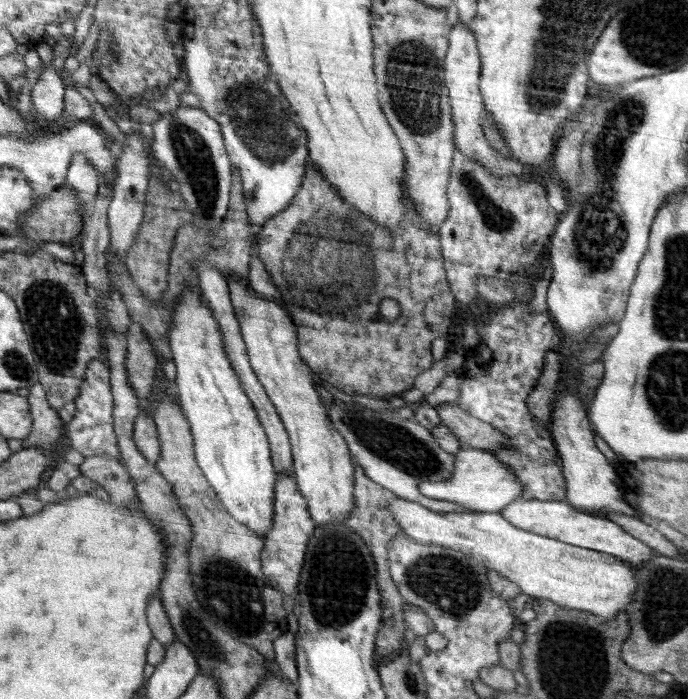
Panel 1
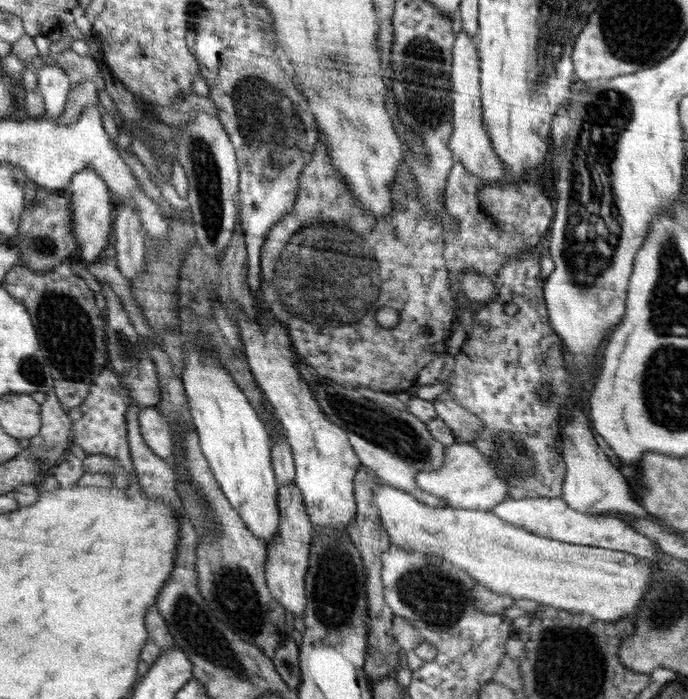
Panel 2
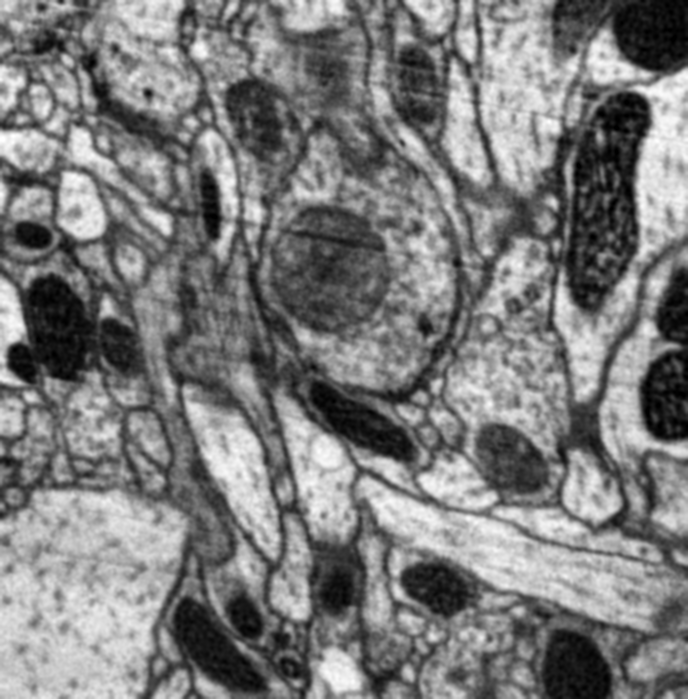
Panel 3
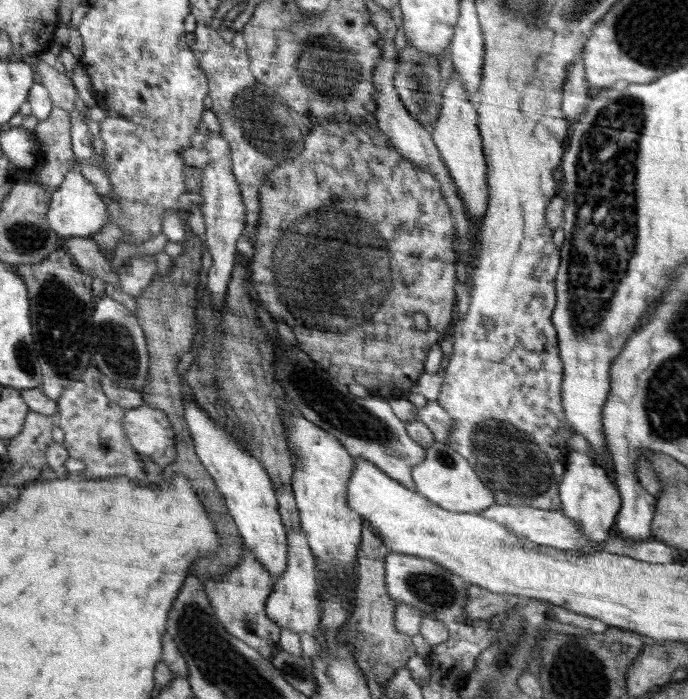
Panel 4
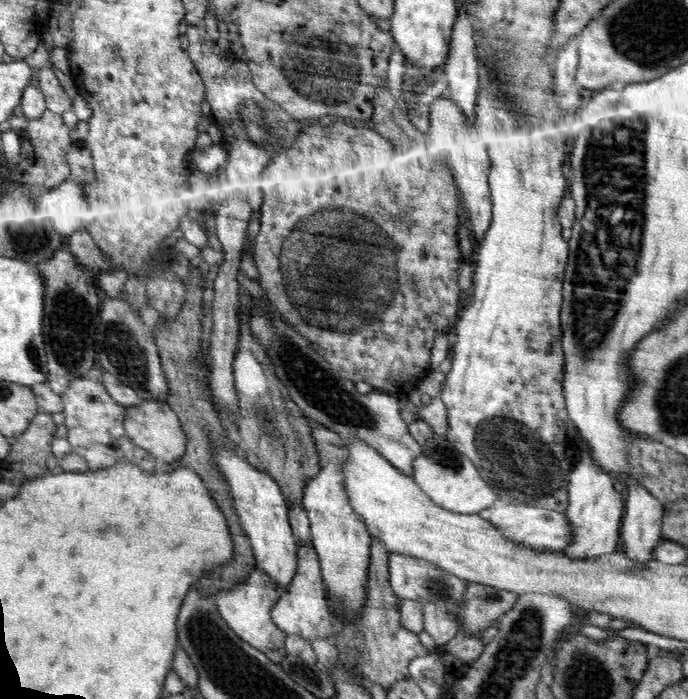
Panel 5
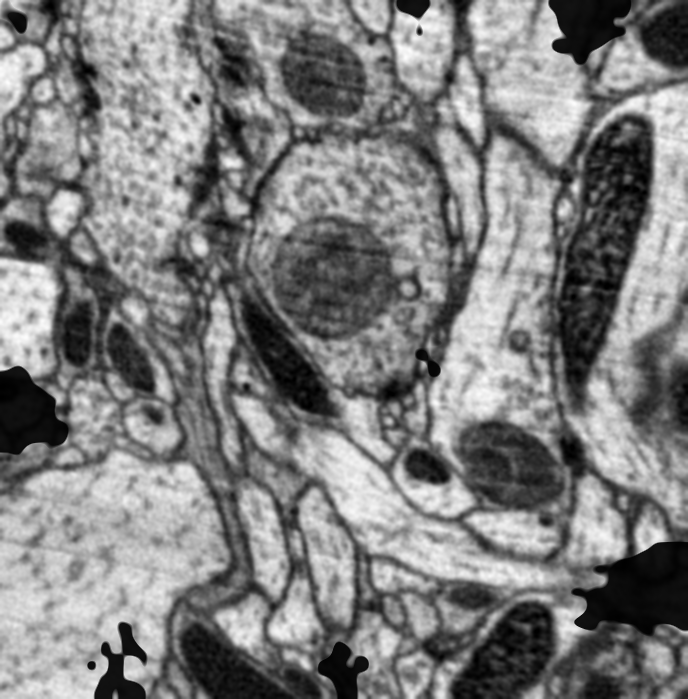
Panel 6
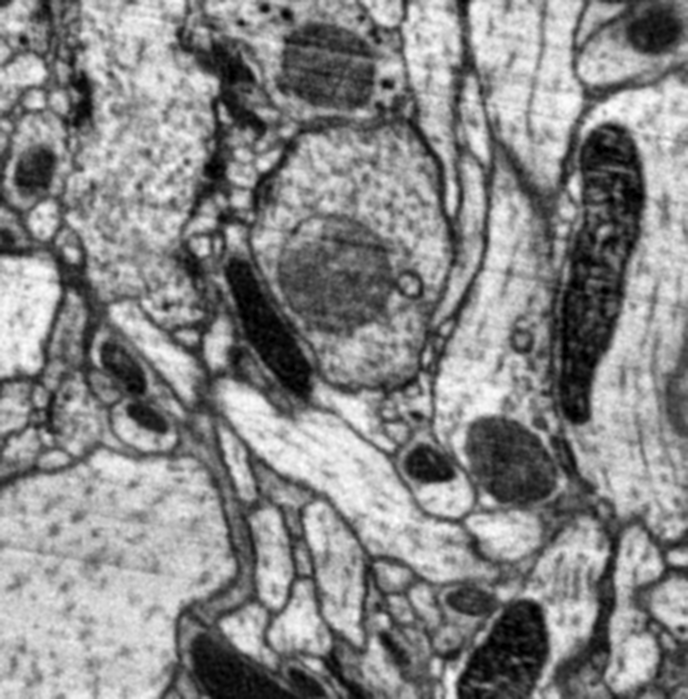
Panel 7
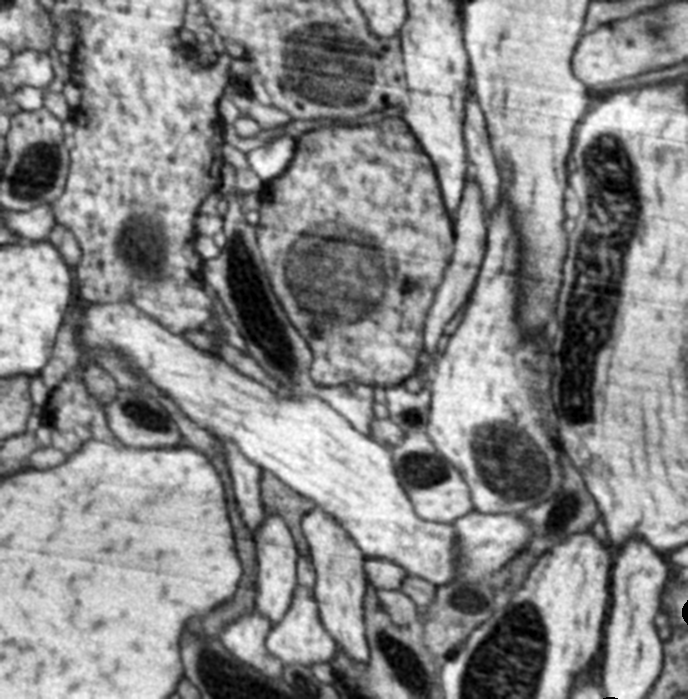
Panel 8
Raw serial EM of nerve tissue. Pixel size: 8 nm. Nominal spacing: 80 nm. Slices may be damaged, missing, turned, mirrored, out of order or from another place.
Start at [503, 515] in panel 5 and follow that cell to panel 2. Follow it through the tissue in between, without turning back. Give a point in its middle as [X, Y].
[550, 517]

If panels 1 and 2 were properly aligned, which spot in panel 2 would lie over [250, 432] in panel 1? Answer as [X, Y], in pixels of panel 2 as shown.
[251, 424]

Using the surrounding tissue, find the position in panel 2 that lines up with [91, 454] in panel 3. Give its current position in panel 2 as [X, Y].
[100, 451]

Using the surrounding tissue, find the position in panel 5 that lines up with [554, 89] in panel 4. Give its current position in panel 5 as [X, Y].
[547, 90]

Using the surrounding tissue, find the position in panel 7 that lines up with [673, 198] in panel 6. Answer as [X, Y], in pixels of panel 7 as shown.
[668, 201]

